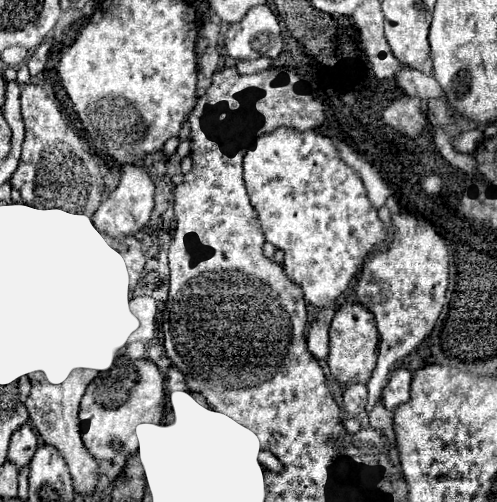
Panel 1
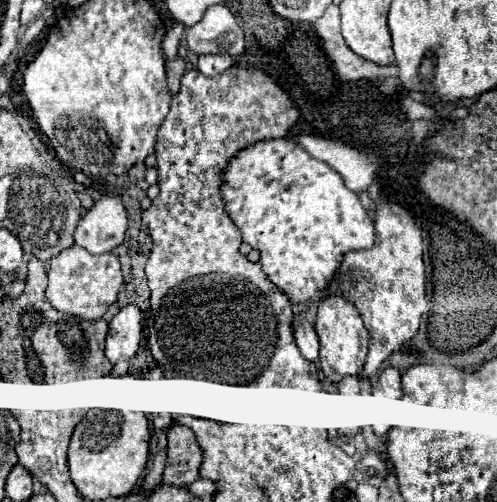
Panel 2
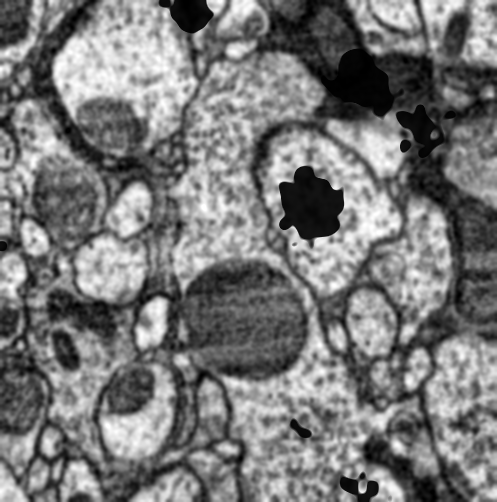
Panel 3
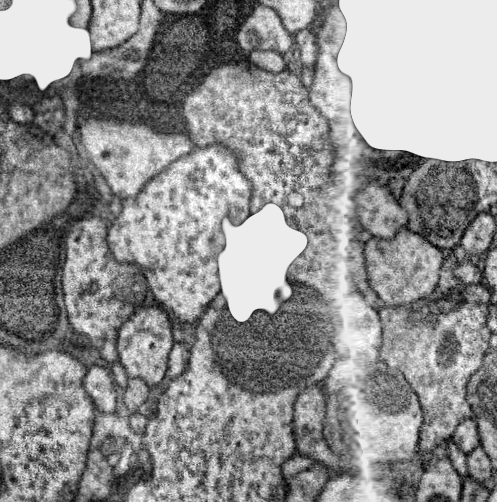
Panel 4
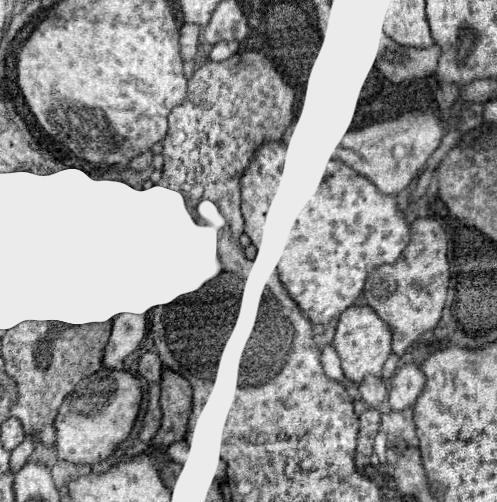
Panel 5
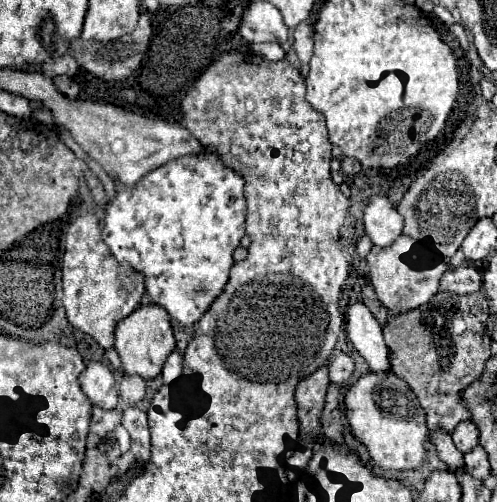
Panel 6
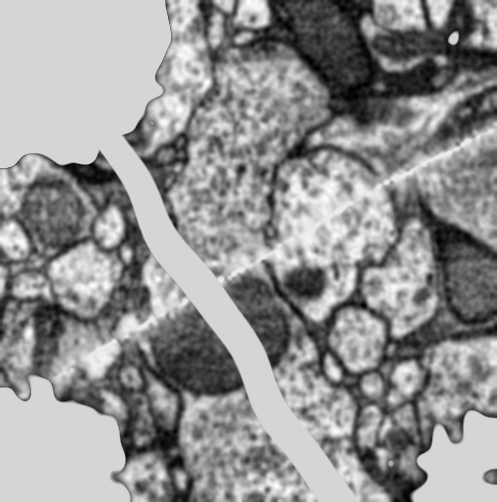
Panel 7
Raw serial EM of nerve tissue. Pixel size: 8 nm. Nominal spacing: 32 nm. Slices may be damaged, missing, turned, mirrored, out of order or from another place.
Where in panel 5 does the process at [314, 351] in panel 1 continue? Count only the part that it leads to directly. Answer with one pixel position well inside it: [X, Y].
[330, 359]

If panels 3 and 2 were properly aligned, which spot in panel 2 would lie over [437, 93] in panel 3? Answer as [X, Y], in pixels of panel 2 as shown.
[410, 112]

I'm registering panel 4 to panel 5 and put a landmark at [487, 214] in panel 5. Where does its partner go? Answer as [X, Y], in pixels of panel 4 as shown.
[28, 215]

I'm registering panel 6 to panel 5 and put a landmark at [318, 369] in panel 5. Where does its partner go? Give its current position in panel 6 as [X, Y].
[187, 366]

